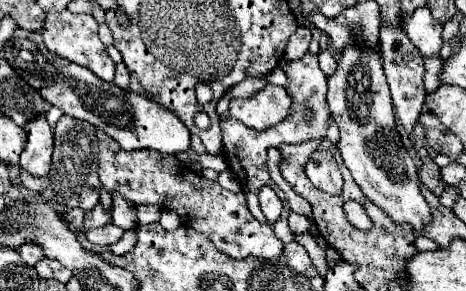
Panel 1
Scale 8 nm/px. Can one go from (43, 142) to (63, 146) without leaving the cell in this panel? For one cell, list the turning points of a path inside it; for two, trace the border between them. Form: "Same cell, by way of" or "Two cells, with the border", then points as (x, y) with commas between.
Two cells, with the border (22, 169), (36, 178), (45, 178), (48, 175), (48, 172), (51, 170), (54, 149), (53, 127)

